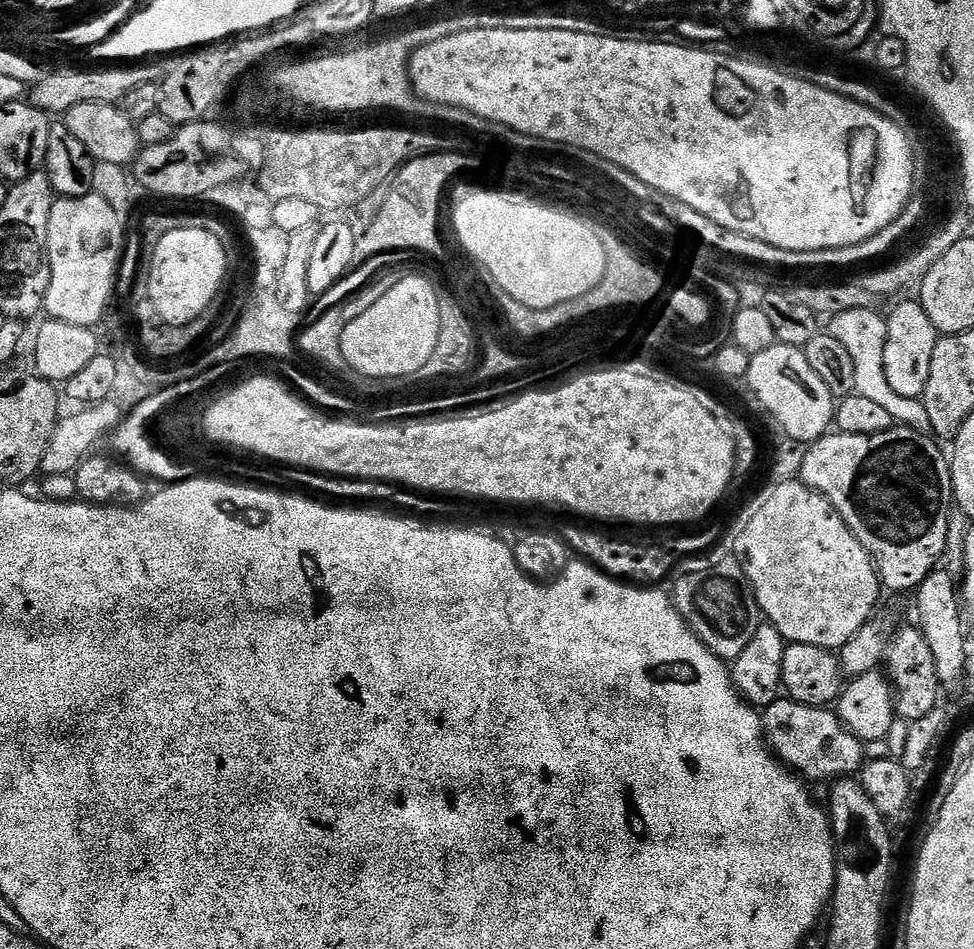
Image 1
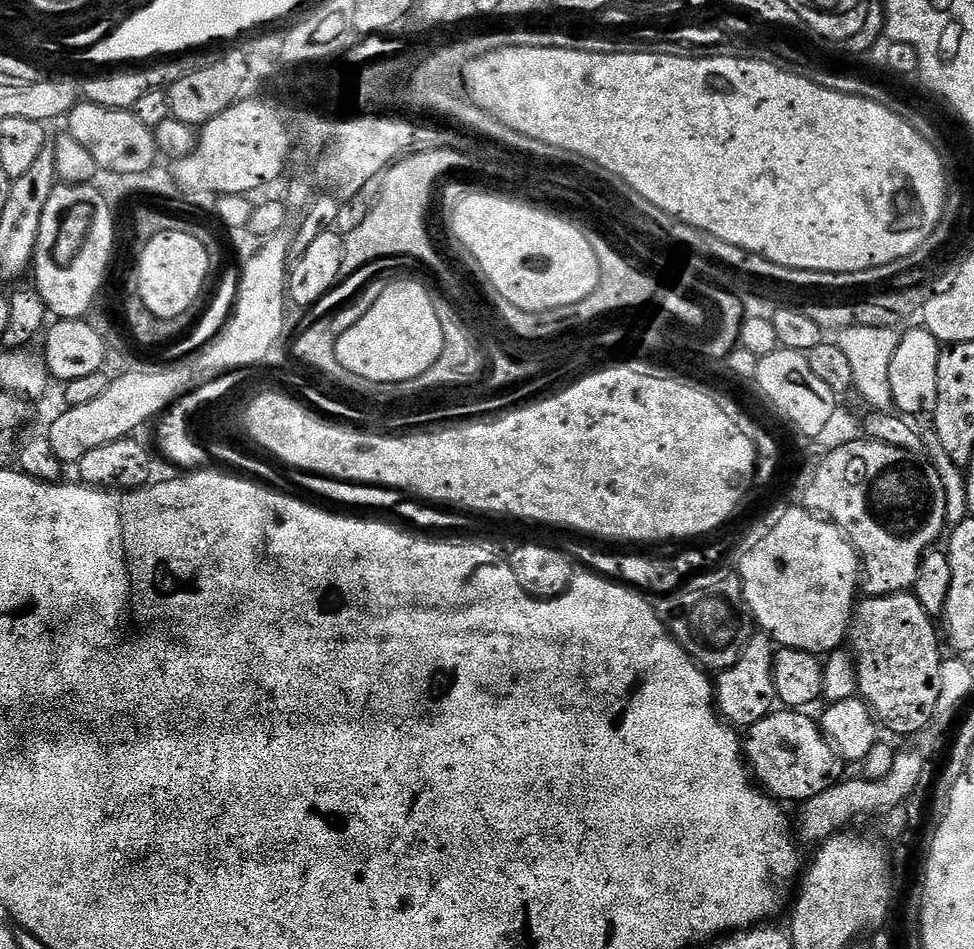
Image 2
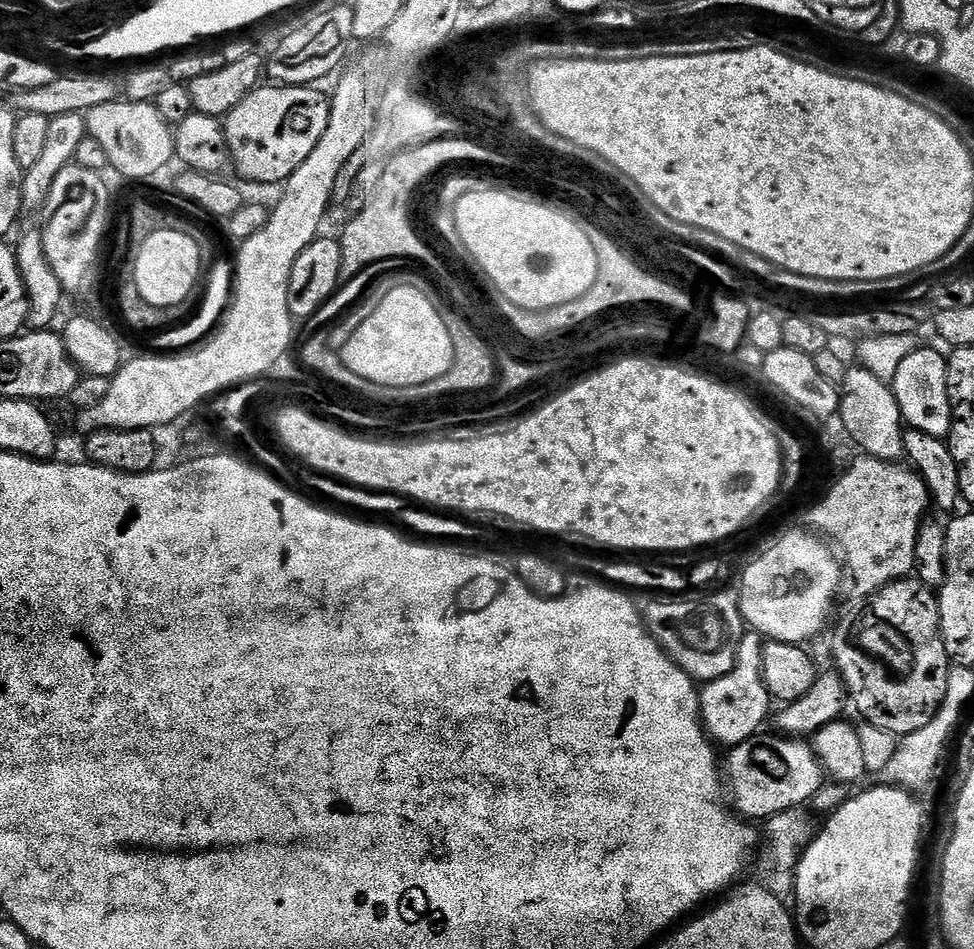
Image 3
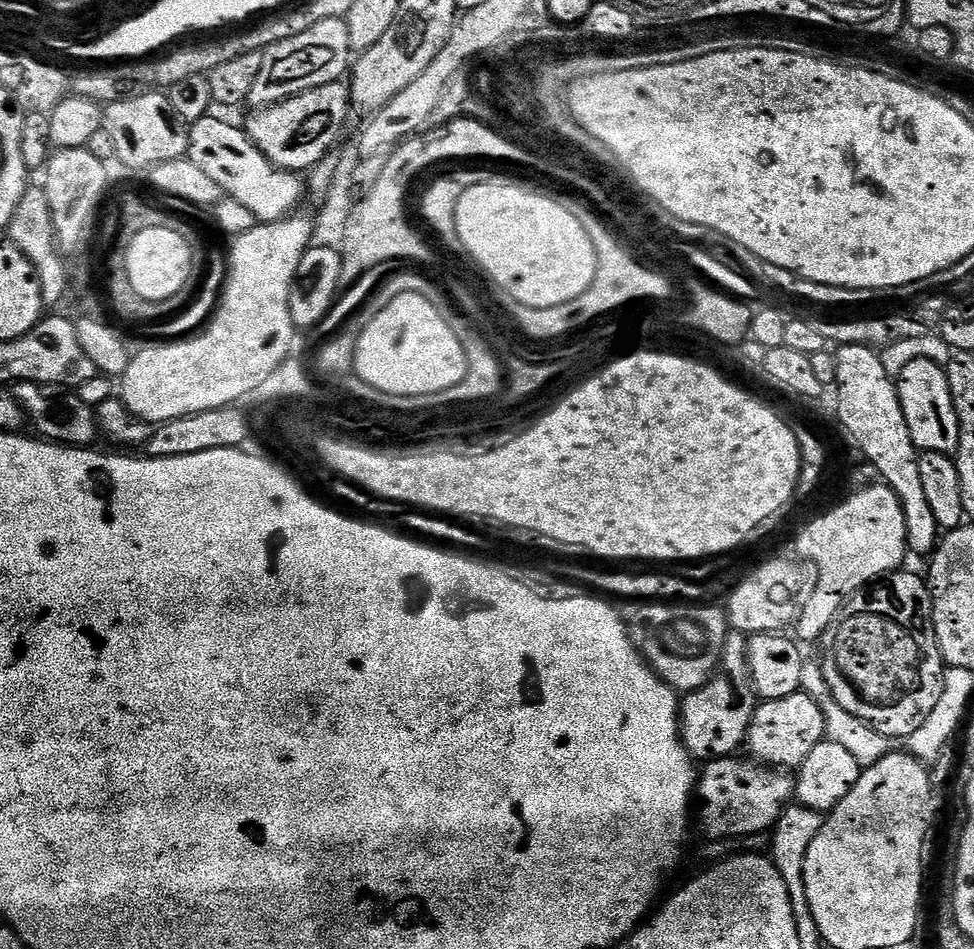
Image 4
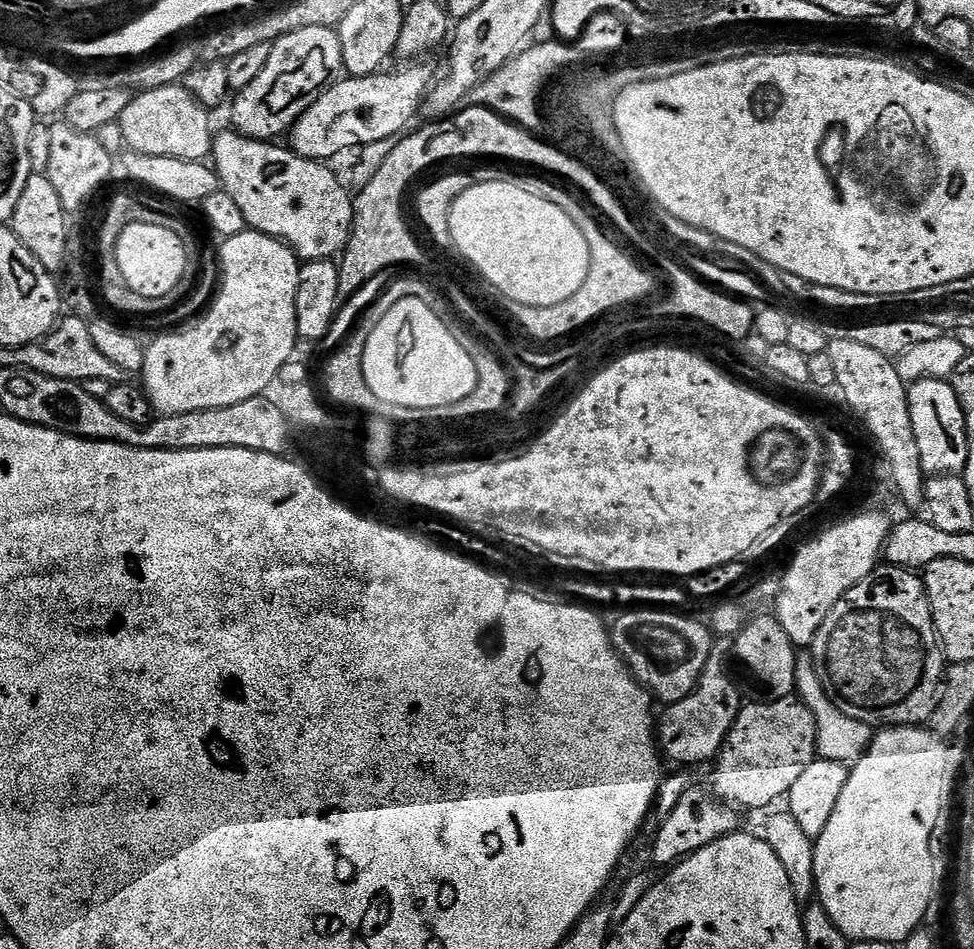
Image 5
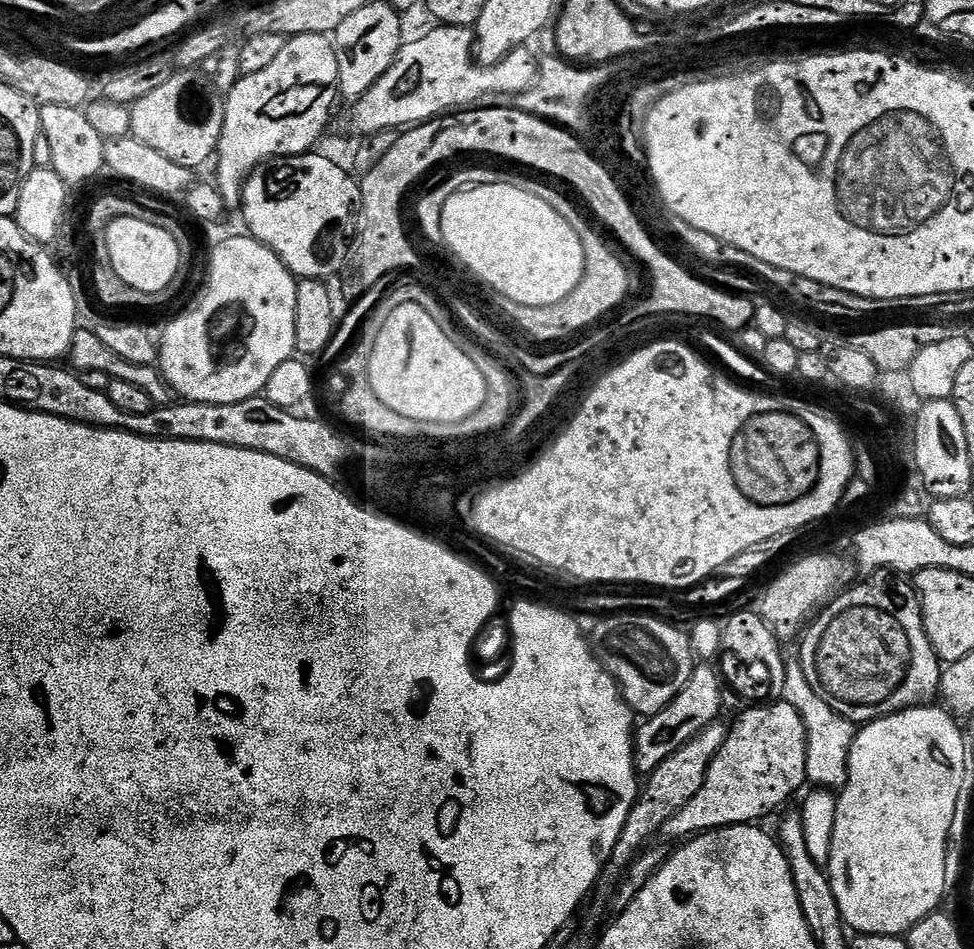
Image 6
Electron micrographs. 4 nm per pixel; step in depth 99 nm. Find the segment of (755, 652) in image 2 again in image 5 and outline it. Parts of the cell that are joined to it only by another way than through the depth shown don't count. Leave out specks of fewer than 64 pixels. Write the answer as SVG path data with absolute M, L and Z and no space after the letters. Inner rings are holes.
M720 638L710 650L710 658L700 675L696 688L686 698L667 705L664 713L658 716L654 735L658 748L665 757L677 760L680 764L704 764L715 761L719 756L734 722L742 707L740 692L728 673L728 656L733 655L734 644L731 639Z

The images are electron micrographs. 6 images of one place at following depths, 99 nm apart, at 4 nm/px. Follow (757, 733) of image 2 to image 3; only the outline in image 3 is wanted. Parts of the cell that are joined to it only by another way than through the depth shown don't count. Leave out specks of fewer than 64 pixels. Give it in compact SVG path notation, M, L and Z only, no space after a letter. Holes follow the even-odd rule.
M783 734L764 735L754 735L746 742L735 745L729 751L732 753L728 756L728 772L726 768L726 788L727 791L728 788L732 791L733 801L731 800L731 803L741 817L752 822L757 822L756 820L764 822L768 817L779 812L807 805L809 803L807 800L819 790L820 782L822 778L824 779L820 762L816 759L816 753L813 752L811 743Z

